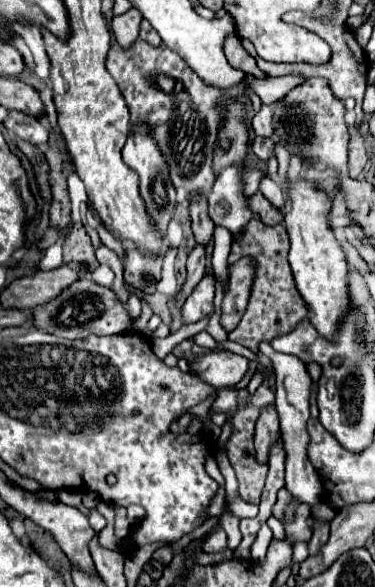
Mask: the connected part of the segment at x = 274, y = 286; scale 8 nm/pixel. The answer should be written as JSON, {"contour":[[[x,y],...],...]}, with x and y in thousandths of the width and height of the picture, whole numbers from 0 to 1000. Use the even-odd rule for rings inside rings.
{"contour":[[[669,373],[653,383],[648,397],[616,417],[605,451],[621,451],[621,445],[637,445],[643,438],[664,434],[680,451],[680,475],[675,475],[659,530],[643,550],[611,567],[611,578],[627,584],[643,584],[675,601],[691,598],[696,581],[723,581],[739,571],[781,564],[781,557],[824,533],[824,523],[813,520],[803,499],[787,489],[765,431],[771,431],[771,404],[760,400],[755,380],[707,383],[696,373]]]}

